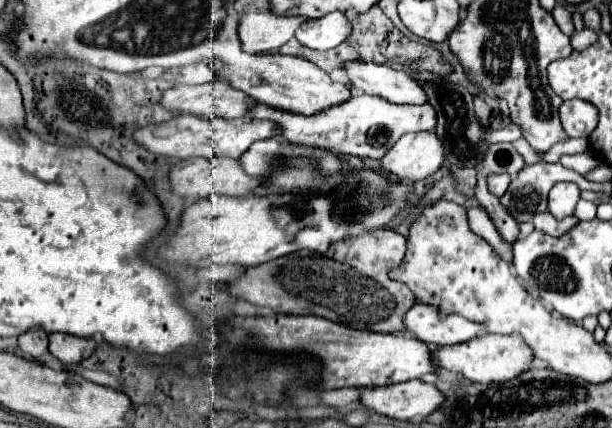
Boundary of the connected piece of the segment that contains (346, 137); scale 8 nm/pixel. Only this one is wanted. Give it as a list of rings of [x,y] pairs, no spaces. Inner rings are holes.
[[[354,95],[350,101],[342,101],[340,105],[328,107],[314,115],[298,115],[284,109],[276,109],[270,105],[254,105],[248,111],[250,119],[270,119],[278,123],[282,129],[282,137],[290,143],[302,145],[320,145],[334,153],[348,153],[366,159],[382,159],[386,151],[410,131],[424,131],[436,125],[432,105],[394,105],[382,97],[372,95]]]

